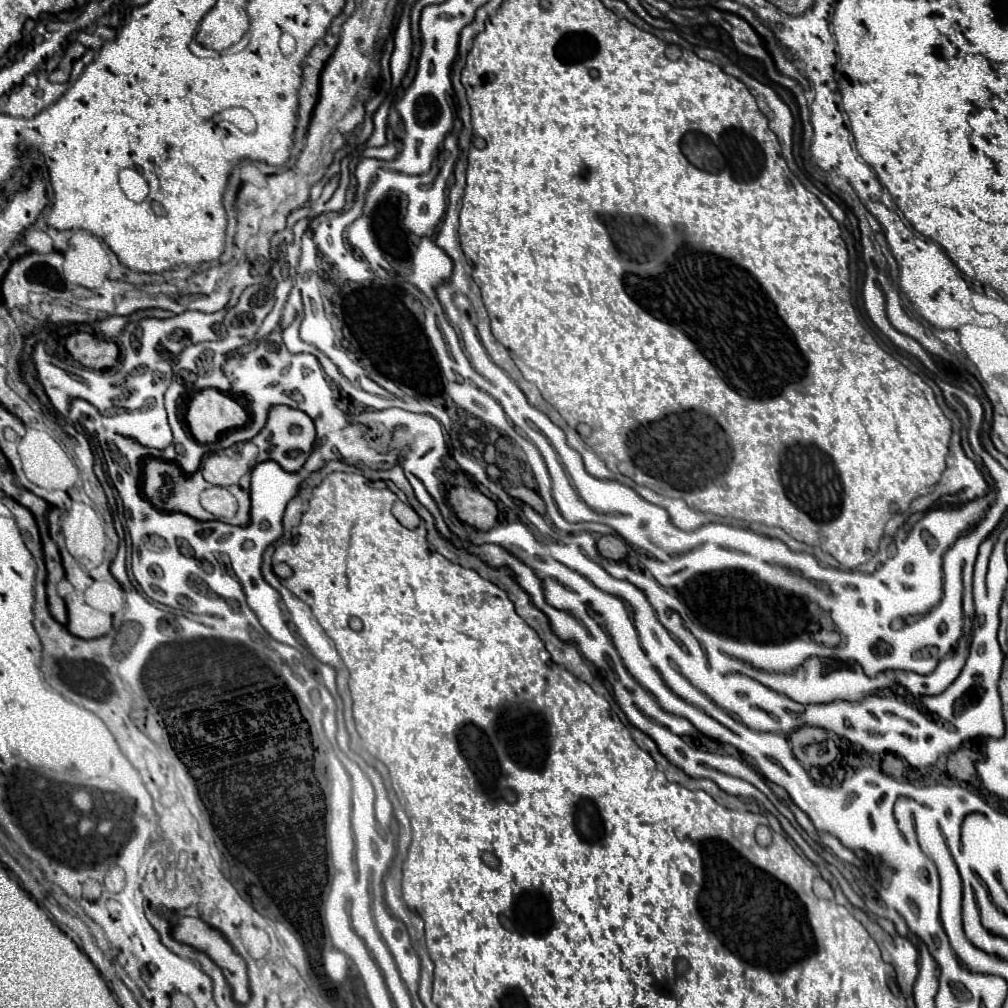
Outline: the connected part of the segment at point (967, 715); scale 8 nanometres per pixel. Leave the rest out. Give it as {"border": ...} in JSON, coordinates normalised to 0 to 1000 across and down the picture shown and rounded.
{"border":[[[983,530],[975,540],[971,542],[969,558],[967,558],[967,571],[965,571],[965,595],[967,595],[967,613],[965,613],[965,635],[963,645],[957,663],[949,671],[949,675],[934,688],[930,690],[914,690],[914,696],[920,696],[920,704],[934,710],[936,714],[943,716],[949,726],[959,732],[993,732],[997,726],[995,710],[993,710],[993,692],[989,685],[989,675],[993,669],[995,659],[995,647],[989,637],[989,623],[991,623],[991,607],[983,607],[977,603],[979,595],[979,583],[977,583],[977,569],[979,569],[979,558],[983,544],[987,540],[989,532]]]}

